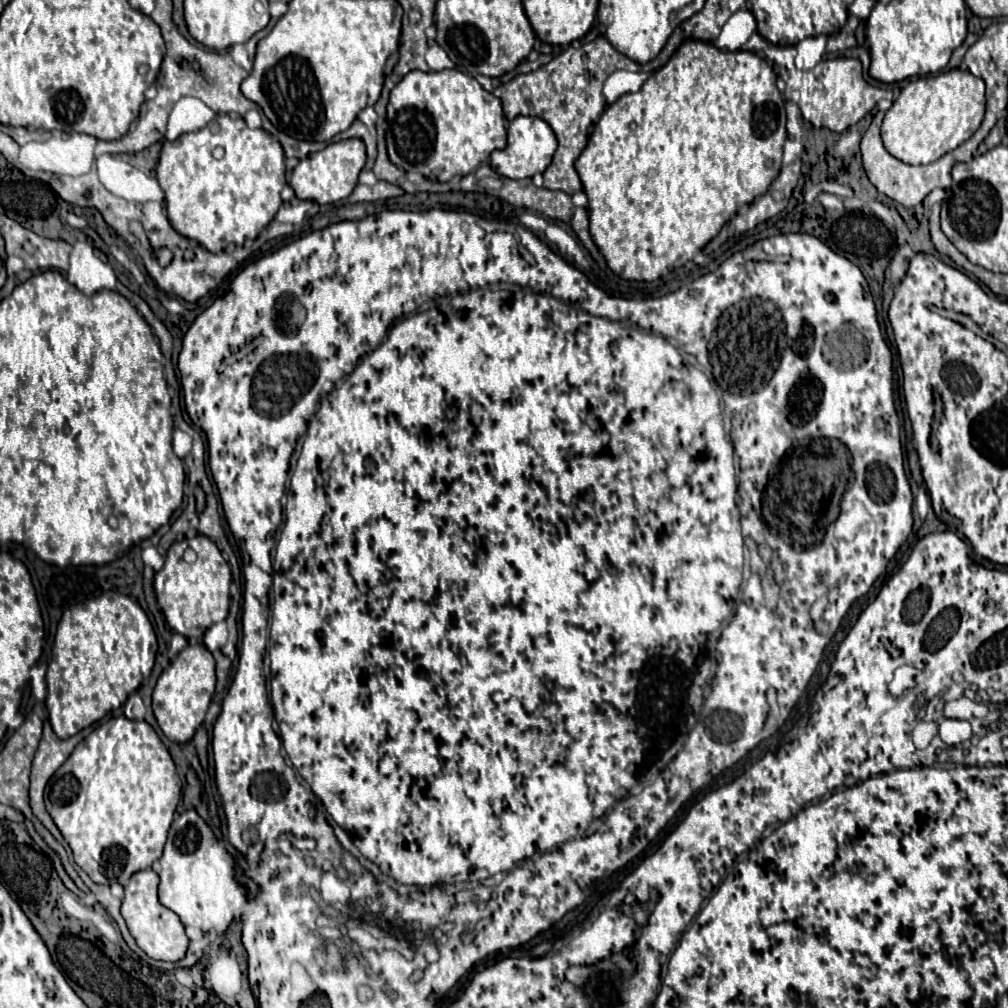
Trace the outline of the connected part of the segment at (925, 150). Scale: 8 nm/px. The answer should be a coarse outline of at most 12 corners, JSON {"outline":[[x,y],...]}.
{"outline":[[916,78],[882,124],[906,164],[936,162],[978,130],[984,80]]}

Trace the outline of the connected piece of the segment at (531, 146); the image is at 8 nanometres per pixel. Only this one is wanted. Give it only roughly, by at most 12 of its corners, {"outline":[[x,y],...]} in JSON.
{"outline":[[516,116],[490,166],[532,178],[550,166],[558,140],[544,120]]}

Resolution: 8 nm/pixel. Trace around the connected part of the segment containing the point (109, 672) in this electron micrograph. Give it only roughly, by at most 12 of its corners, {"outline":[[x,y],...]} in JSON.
{"outline":[[108,590],[62,614],[46,708],[60,738],[123,706],[158,650]]}

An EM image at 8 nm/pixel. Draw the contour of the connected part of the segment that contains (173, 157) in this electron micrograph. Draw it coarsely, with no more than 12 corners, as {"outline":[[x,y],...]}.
{"outline":[[218,114],[164,142],[174,230],[242,246],[282,204],[284,150]]}

